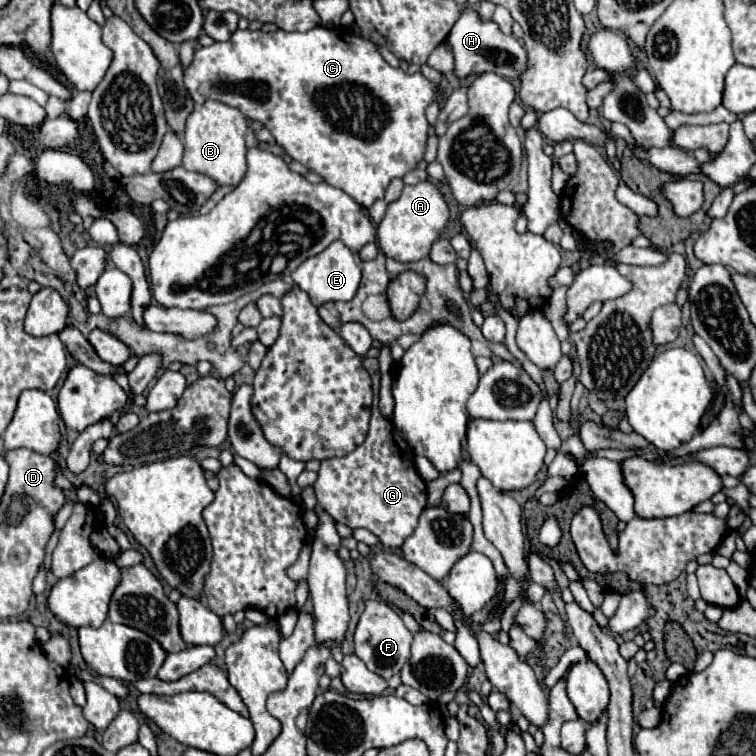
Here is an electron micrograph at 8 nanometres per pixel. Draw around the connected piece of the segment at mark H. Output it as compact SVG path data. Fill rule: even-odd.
M467 7L461 11L451 33L447 35L447 45L455 59L453 75L459 79L465 79L473 73L477 73L477 75L497 73L497 75L515 79L515 77L521 77L521 73L527 69L525 47L513 35L501 33L499 25L493 19L487 19L487 21L479 19L477 9L473 9L473 7Z

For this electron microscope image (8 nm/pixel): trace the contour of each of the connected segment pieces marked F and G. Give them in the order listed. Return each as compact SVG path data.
M367 601L365 611L359 617L355 629L355 655L367 665L369 671L381 675L383 679L391 679L397 675L401 667L409 661L409 647L413 641L413 633L403 625L401 615L385 601Z
M363 357L363 367L373 381L373 407L371 423L365 441L343 457L331 457L321 461L319 477L313 483L319 505L337 521L351 529L365 527L373 531L385 549L399 549L405 539L415 531L419 515L427 507L425 481L419 477L413 451L393 427L389 419L379 413L379 363L377 359Z

